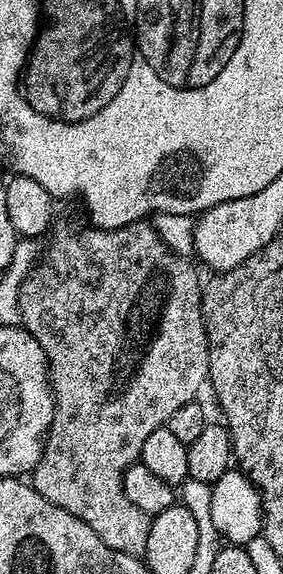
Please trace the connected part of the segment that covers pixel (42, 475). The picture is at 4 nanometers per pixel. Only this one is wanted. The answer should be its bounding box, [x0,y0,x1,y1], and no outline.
[17,221,209,556]

